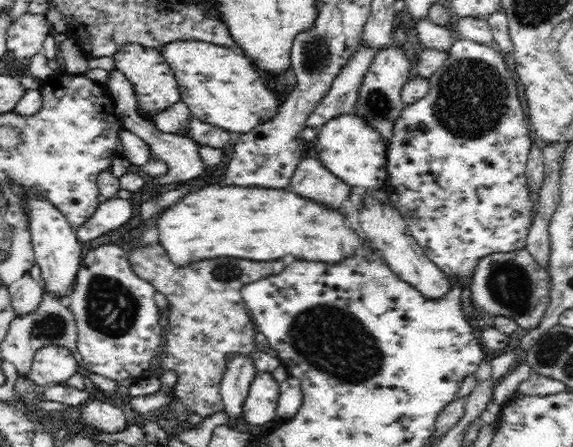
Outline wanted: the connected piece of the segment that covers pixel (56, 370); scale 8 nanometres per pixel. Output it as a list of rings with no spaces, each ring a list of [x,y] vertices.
[[[64,346],[39,349],[31,362],[29,378],[39,387],[61,384],[81,371],[78,356]]]

